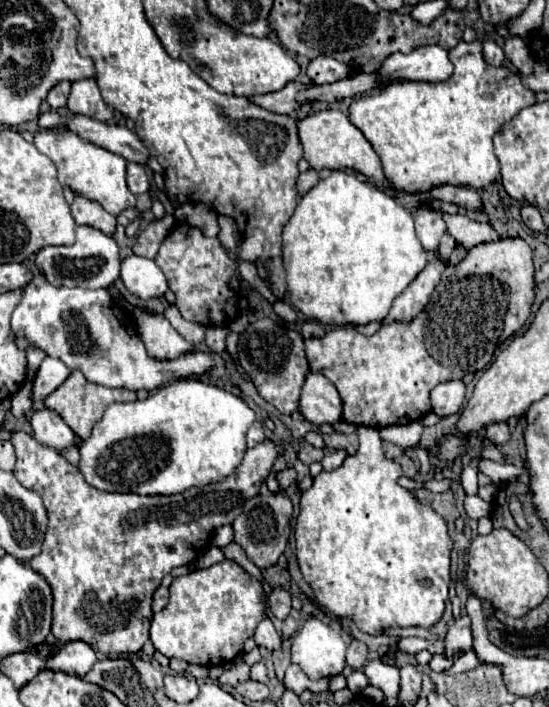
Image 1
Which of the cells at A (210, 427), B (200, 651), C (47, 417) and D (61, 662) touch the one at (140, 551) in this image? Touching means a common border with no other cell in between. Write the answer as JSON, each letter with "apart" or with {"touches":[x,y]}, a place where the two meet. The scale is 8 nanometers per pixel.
{"A":{"touches":[142,494]},"B":{"touches":[150,626]},"C":{"touches":[45,444]},"D":{"touches":[86,643]}}

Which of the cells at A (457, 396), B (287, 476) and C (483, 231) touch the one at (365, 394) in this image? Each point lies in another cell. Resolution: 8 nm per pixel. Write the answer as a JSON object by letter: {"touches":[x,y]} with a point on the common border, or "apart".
{"A":{"touches":[436,386]},"B":"apart","C":{"touches":[483,243]}}

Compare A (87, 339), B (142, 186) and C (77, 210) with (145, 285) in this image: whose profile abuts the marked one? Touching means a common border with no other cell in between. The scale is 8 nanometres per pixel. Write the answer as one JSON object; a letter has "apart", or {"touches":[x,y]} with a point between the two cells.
{"A":"apart","B":"apart","C":"apart"}

